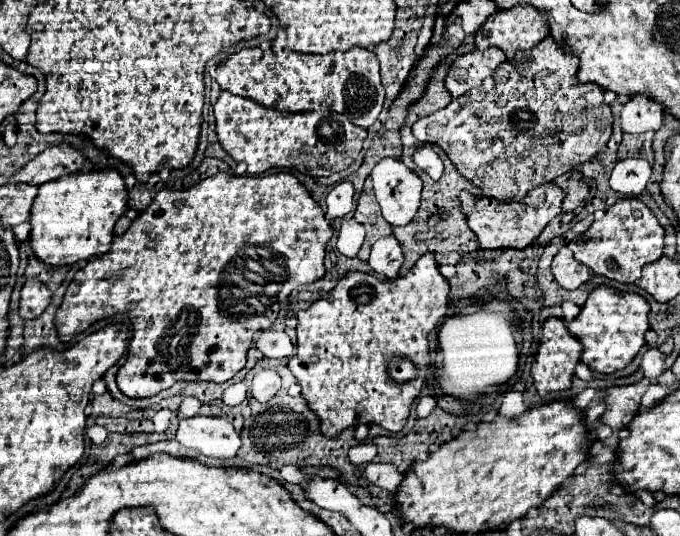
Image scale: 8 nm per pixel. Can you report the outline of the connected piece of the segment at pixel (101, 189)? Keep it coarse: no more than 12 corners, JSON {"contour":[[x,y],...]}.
{"contour":[[117,170],[39,186],[29,244],[43,264],[107,252],[127,212]]}

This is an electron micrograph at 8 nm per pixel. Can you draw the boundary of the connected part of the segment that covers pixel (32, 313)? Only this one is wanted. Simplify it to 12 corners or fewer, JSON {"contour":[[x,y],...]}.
{"contour":[[37,278],[21,288],[19,316],[39,318],[53,292]]}

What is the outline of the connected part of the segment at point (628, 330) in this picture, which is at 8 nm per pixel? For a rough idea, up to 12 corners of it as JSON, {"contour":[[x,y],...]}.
{"contour":[[597,286],[569,322],[581,362],[623,370],[645,344],[649,304]]}

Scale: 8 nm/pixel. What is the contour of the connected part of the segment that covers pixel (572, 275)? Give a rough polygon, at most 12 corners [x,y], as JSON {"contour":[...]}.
{"contour":[[563,246],[553,258],[553,276],[565,290],[577,290],[591,270]]}

